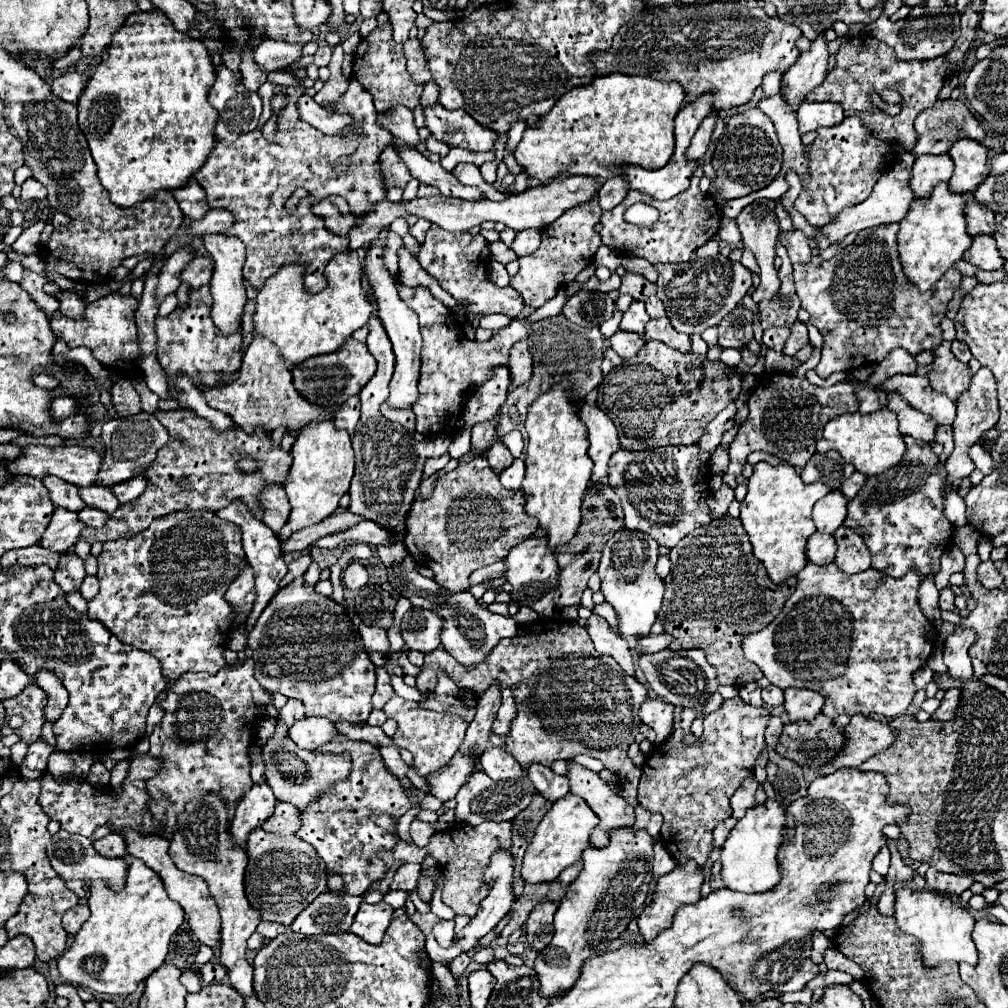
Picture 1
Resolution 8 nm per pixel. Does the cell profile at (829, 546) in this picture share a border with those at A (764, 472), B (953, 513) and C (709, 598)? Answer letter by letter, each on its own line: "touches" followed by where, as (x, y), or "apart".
A: touches (805, 545)
B: apart
C: apart

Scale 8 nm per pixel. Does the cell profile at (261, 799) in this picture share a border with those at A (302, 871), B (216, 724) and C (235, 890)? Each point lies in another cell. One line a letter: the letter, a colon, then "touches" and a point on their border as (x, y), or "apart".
A: touches (249, 833)
B: touches (245, 793)
C: touches (232, 838)

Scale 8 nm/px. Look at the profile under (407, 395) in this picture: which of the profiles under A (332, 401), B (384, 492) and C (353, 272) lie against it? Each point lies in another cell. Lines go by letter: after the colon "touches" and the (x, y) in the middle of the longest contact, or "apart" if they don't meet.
A: apart
B: touches (392, 351)
C: touches (362, 266)

